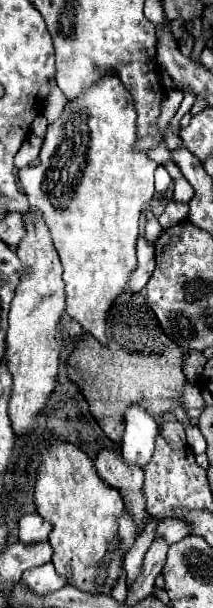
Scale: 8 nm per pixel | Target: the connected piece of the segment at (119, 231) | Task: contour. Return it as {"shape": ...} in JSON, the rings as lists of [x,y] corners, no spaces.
{"shape":[[[107,73],[89,85],[79,99],[69,101],[61,117],[47,127],[47,135],[39,153],[41,165],[19,169],[19,181],[25,195],[29,197],[29,205],[41,211],[41,217],[49,227],[53,245],[61,259],[67,313],[81,323],[85,333],[93,335],[101,343],[107,343],[107,311],[117,295],[125,289],[129,273],[137,265],[135,241],[141,211],[155,195],[153,173],[159,163],[151,161],[147,153],[135,149],[137,139],[137,111],[133,97],[115,73]]]}

